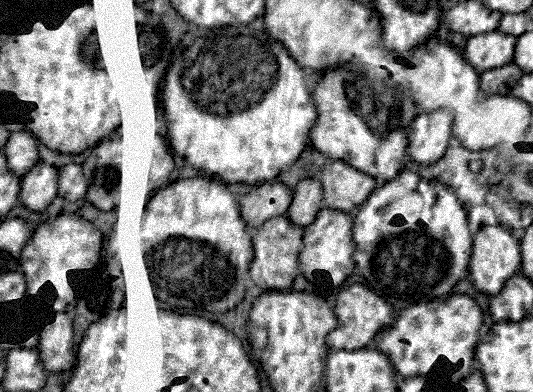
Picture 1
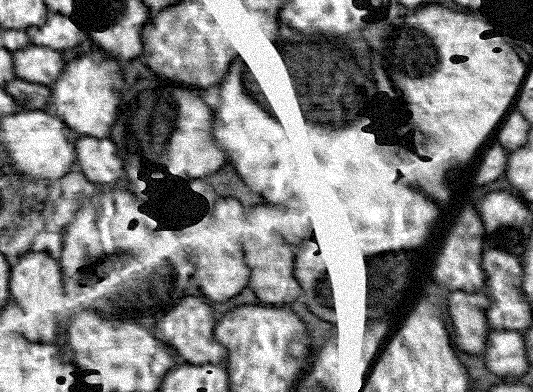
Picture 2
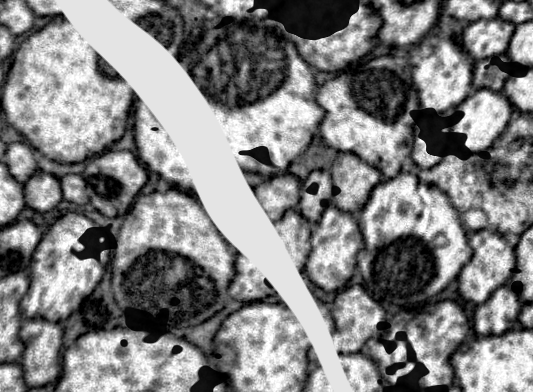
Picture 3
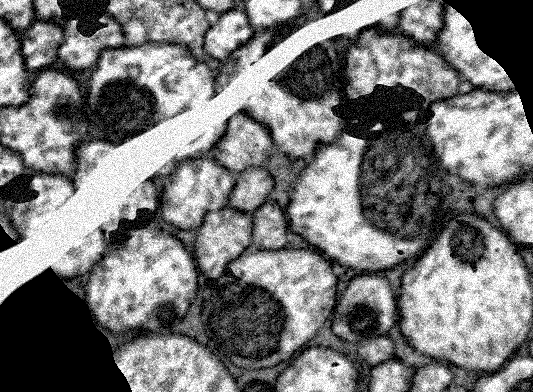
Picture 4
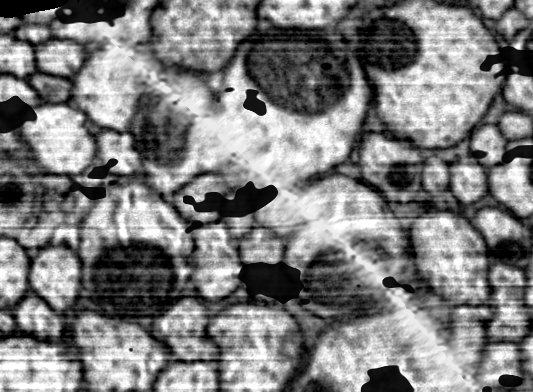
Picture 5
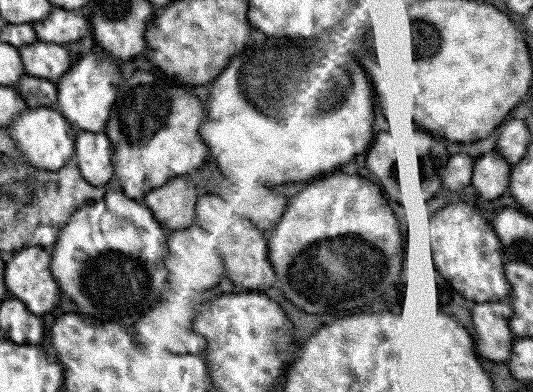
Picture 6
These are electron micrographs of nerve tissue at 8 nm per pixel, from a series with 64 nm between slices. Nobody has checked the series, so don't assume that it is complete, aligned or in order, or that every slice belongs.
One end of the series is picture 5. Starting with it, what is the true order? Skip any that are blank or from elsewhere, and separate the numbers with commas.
5, 2, 1, 6, 3, 4

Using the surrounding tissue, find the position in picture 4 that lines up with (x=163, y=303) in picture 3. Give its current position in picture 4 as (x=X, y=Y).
(x=233, y=332)

